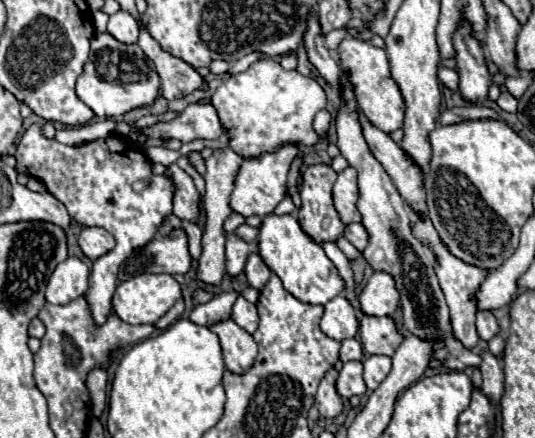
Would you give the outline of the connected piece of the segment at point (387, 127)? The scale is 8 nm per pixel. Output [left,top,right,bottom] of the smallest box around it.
[336,38,404,132]

